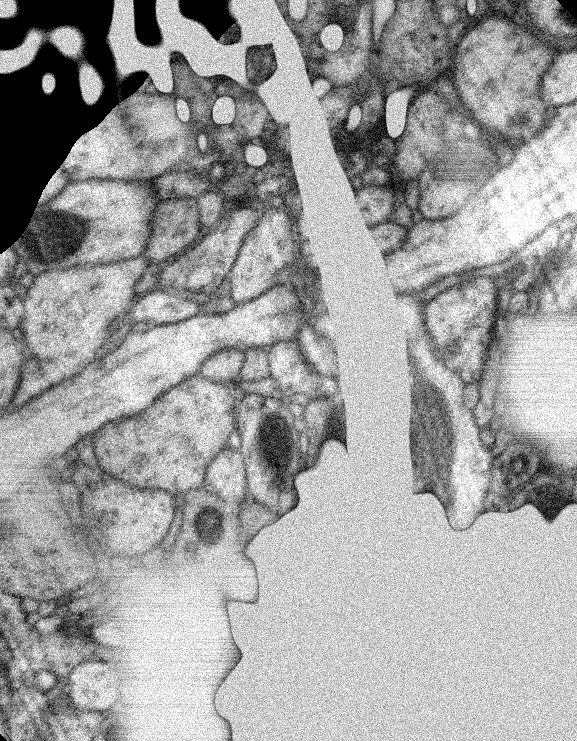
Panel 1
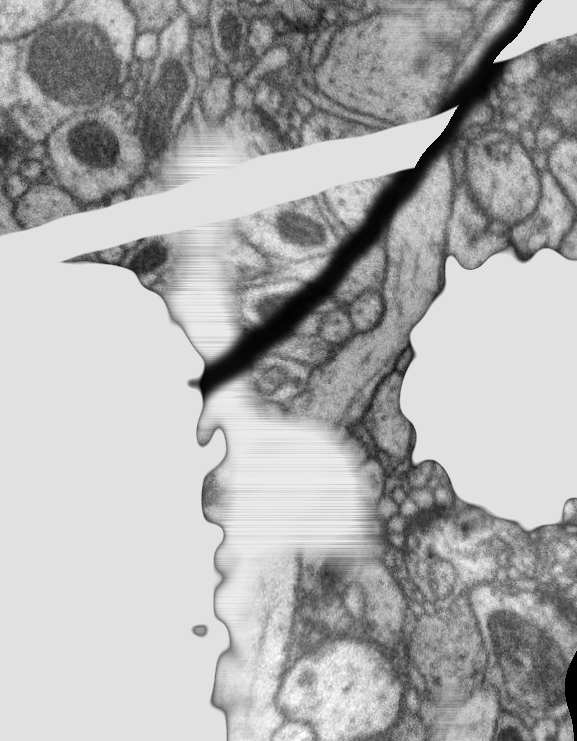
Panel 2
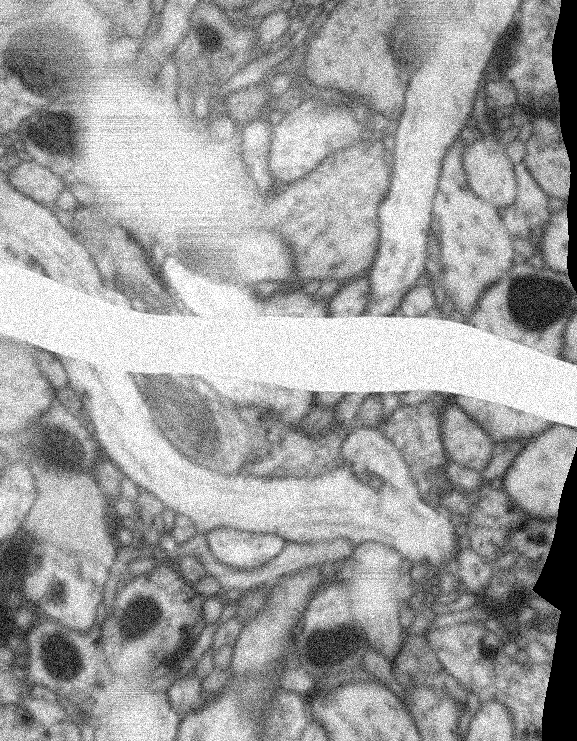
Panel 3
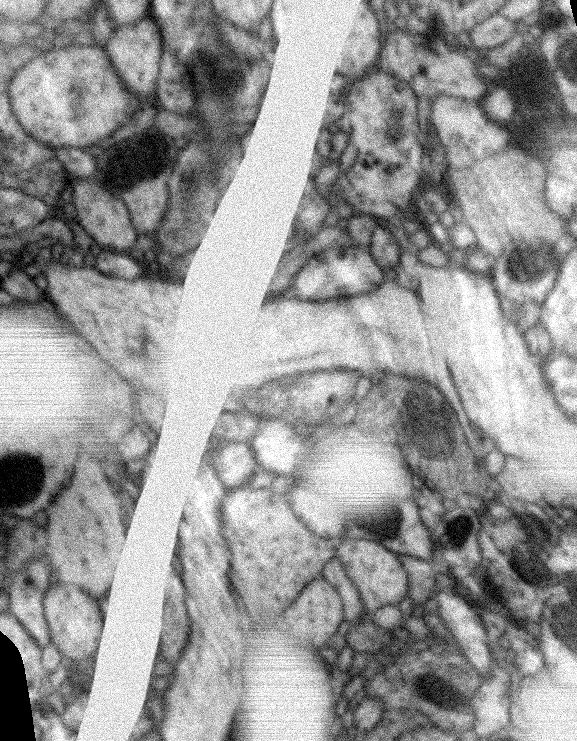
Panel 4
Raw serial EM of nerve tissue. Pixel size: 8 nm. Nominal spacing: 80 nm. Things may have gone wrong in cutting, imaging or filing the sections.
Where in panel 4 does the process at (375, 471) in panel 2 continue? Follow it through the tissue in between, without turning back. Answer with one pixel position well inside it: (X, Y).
(108, 262)

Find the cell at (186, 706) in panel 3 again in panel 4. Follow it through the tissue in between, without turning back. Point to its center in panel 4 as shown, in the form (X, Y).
(332, 106)

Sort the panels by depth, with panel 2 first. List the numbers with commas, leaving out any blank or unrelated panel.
2, 1, 3, 4

